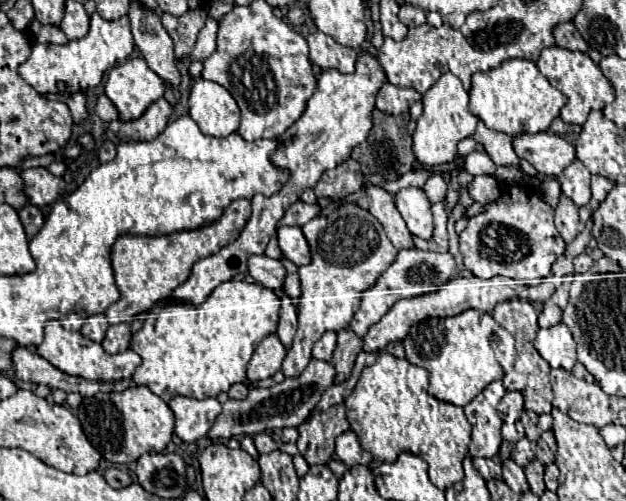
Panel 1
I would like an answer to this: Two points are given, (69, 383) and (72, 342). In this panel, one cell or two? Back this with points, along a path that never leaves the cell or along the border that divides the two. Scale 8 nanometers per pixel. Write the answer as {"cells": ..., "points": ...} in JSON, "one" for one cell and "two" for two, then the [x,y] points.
{"cells":"two","points":[[34,351],[64,373],[87,378],[88,381],[112,382],[132,377]]}

